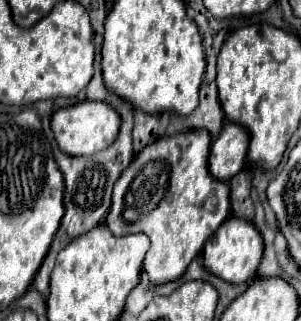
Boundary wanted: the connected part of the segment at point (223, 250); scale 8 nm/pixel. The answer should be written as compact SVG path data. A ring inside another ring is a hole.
M228 217L216 231L212 245L204 245L202 263L204 263L206 271L214 273L216 277L220 277L228 283L246 283L256 277L262 253L264 253L264 239L260 235L260 231L254 227L254 223L250 223L246 219Z

